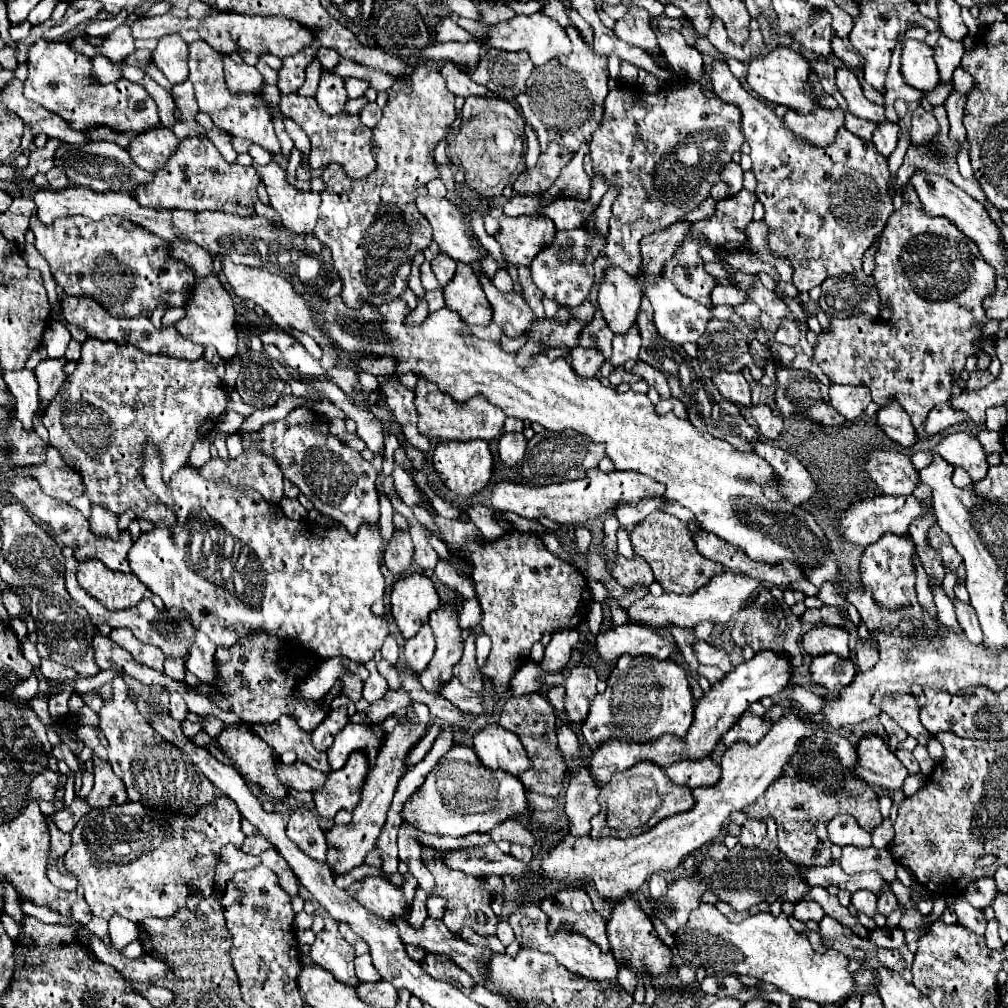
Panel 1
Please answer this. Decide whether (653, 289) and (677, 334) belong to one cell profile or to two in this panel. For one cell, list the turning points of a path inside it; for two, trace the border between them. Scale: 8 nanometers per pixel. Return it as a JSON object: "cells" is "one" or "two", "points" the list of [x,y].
{"cells":"one","points":[[675,336]]}

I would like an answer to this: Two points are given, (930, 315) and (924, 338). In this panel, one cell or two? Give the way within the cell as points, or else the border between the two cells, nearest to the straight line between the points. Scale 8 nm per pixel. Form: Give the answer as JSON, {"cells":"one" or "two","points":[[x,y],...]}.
{"cells":"one","points":[[923,327]]}

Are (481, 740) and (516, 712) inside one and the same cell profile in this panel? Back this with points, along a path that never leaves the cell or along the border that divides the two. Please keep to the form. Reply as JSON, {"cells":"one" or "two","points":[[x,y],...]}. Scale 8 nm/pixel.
{"cells":"two","points":[[499,723],[504,729],[514,732],[519,736],[519,740],[523,743],[531,759],[532,768],[523,772],[518,777]]}

